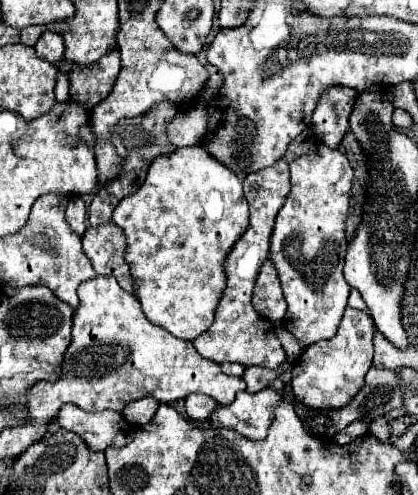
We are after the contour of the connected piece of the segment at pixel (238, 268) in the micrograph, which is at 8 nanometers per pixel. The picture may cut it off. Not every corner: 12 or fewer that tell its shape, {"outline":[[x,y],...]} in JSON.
{"outline":[[314,136],[244,178],[250,226],[224,262],[228,288],[194,340],[212,362],[278,370],[286,352],[252,306],[288,164]]}

